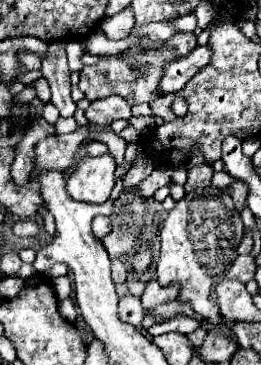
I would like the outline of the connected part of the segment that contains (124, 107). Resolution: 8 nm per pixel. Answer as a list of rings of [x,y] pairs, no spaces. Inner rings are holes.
[[[103,97],[89,105],[85,117],[91,125],[109,127],[115,120],[131,119],[131,105],[127,105],[127,101],[123,101],[121,97]]]

